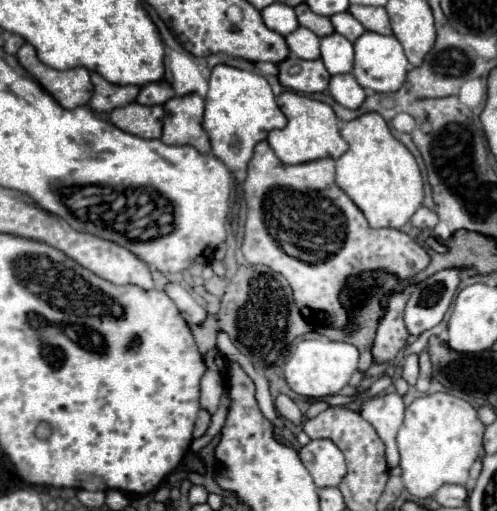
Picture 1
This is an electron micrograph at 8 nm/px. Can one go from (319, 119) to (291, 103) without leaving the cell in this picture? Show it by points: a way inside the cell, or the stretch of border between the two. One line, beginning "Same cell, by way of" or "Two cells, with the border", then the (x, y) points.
Same cell, by way of (307, 109)

